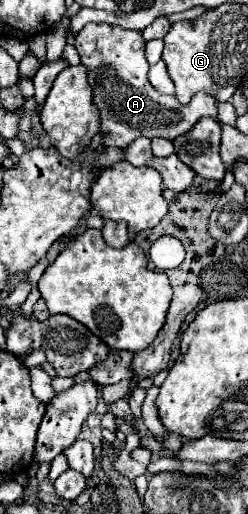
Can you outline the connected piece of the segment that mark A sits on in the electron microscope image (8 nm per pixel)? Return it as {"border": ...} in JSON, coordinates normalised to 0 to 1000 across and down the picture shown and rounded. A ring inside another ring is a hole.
{"border":[[[355,45],[306,68],[298,91],[323,107],[323,123],[355,134],[355,161],[371,165],[379,204],[403,216],[403,255],[419,259],[411,278],[427,286],[500,290],[573,263],[597,270],[661,267],[694,274],[758,259],[815,228],[879,235],[879,196],[855,185],[790,181],[766,200],[726,204],[702,185],[653,185],[605,165],[581,88],[589,76],[565,60],[508,60],[435,45]],[[427,130],[452,134],[452,142],[411,142]]]}

